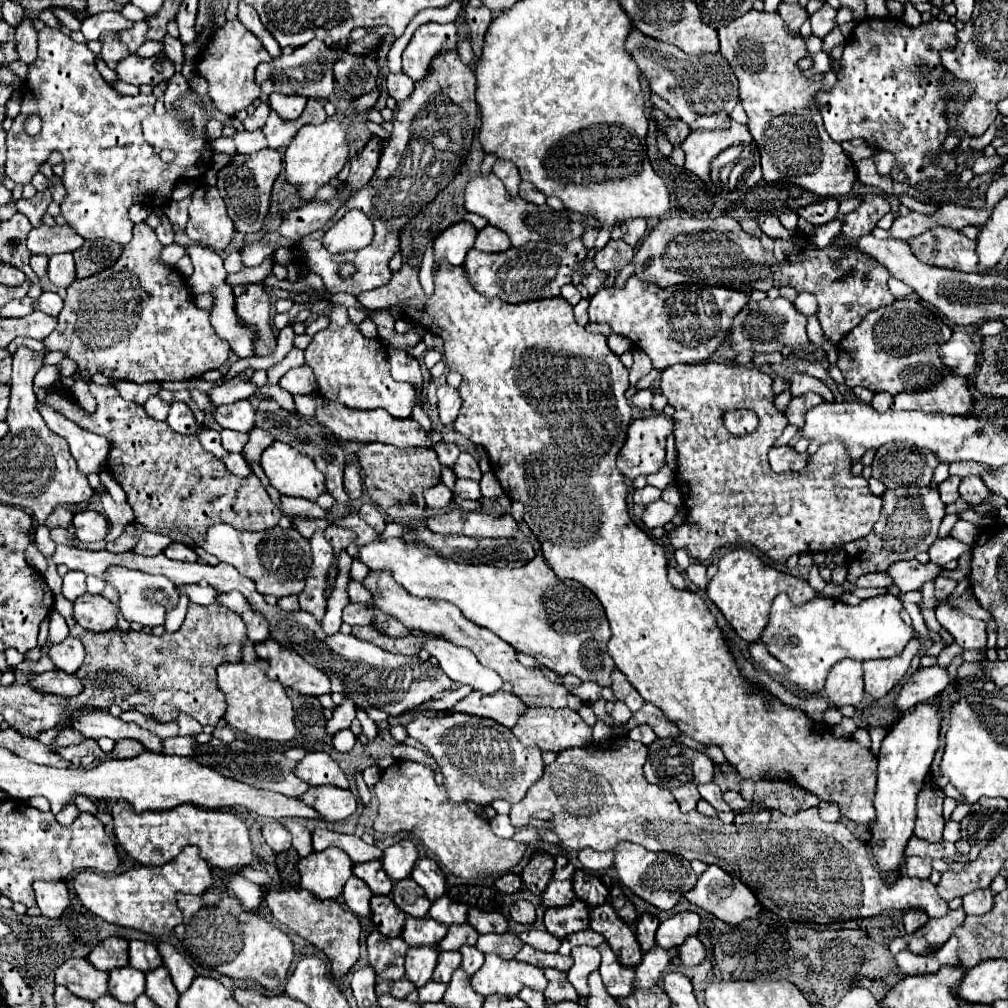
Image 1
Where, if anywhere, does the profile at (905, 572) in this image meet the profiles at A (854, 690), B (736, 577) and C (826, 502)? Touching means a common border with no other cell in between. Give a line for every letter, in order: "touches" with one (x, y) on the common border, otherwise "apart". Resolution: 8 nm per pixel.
A: apart
B: apart
C: apart

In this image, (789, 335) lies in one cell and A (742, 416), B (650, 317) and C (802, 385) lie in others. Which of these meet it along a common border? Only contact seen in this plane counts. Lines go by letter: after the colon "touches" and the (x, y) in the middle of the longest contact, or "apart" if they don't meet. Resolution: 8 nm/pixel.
A: apart
B: touches (734, 318)
C: apart

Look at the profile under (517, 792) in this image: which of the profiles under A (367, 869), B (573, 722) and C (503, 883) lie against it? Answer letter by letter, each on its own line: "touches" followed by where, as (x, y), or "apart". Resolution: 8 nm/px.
A: apart
B: touches (523, 743)
C: apart

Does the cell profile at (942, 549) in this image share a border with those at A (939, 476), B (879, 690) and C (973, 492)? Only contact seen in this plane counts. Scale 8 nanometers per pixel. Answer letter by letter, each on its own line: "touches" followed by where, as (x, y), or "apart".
A: apart
B: apart
C: apart

